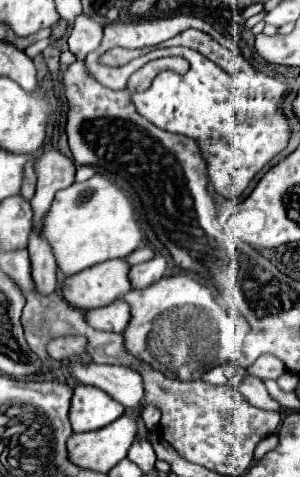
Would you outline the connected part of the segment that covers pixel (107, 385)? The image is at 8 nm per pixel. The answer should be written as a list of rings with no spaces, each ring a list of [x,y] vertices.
[[[70,362],[68,372],[78,382],[104,390],[108,396],[112,396],[122,406],[140,410],[140,400],[144,398],[144,388],[142,388],[140,374],[134,372],[132,368],[106,366],[106,364],[96,364],[96,362],[90,362],[90,364]]]

